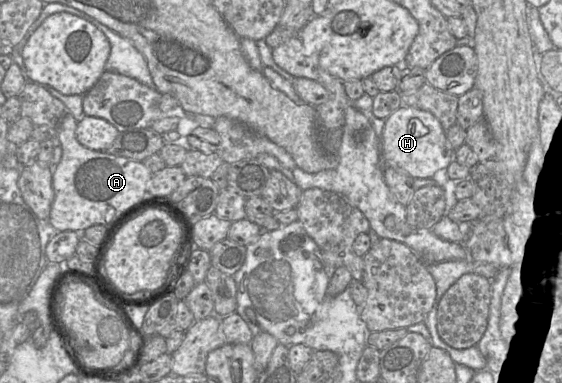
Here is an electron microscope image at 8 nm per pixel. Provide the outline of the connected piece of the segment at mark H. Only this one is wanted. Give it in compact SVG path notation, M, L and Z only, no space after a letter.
M401 106L385 119L383 129L384 162L401 173L407 173L413 178L432 178L438 170L445 170L455 160L455 149L446 137L446 130L441 122L429 111L411 106Z

